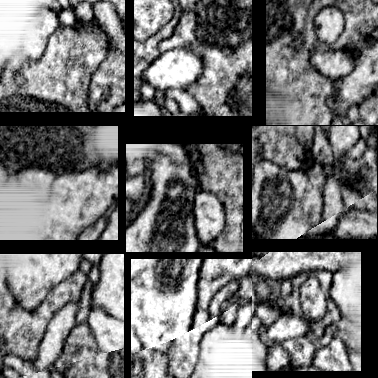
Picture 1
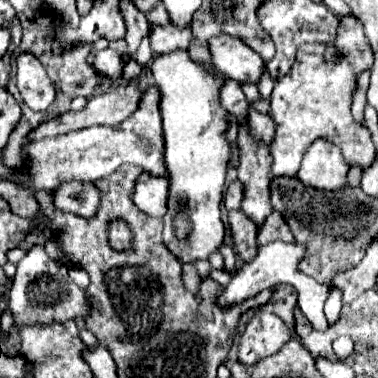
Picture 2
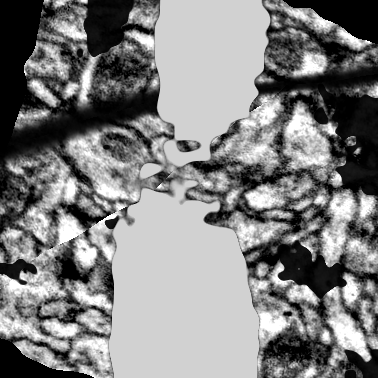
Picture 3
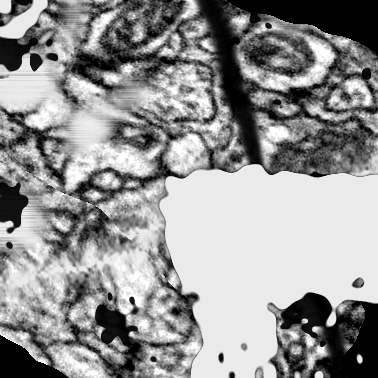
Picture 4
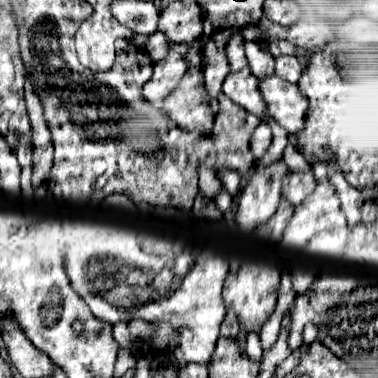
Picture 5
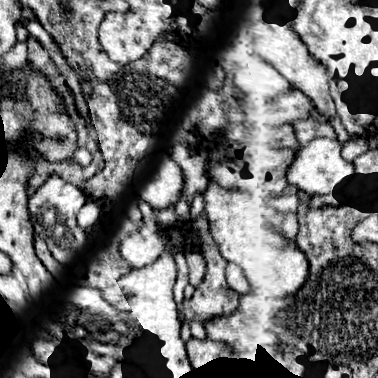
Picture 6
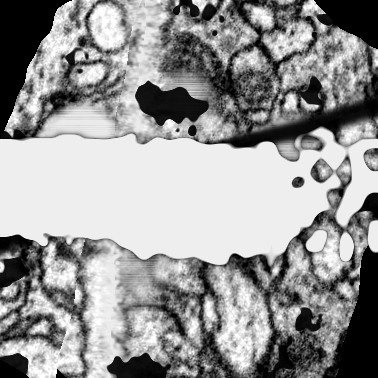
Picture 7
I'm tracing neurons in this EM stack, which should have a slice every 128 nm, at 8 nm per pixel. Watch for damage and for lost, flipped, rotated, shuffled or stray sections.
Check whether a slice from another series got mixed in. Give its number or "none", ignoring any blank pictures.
none

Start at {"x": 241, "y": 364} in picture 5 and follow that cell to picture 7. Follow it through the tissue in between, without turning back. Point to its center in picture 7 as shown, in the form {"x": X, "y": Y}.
{"x": 157, "y": 346}

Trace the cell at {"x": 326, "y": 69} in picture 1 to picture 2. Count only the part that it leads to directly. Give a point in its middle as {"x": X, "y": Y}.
{"x": 104, "y": 366}

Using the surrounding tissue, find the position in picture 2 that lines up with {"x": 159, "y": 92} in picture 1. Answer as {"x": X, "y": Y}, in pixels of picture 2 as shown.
{"x": 231, "y": 275}

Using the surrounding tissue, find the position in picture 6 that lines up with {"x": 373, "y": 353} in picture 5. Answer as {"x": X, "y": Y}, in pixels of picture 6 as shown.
{"x": 336, "y": 348}

